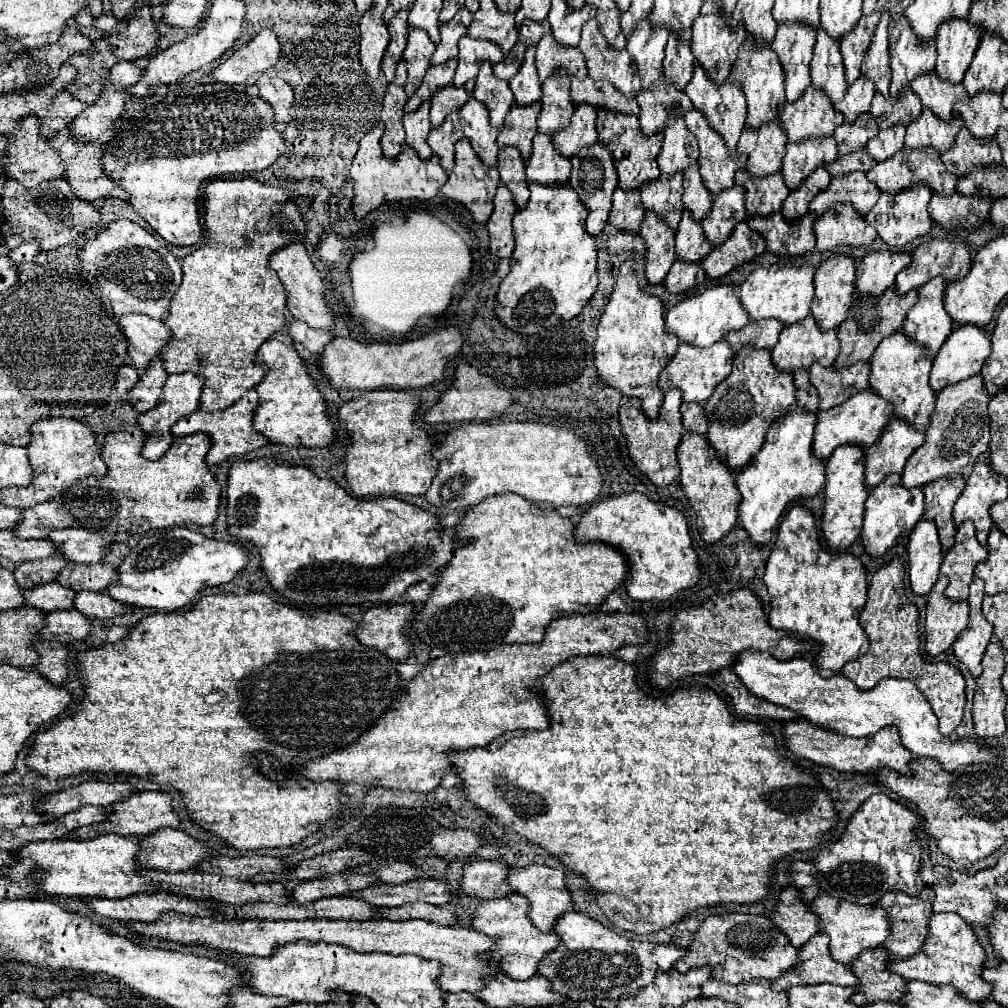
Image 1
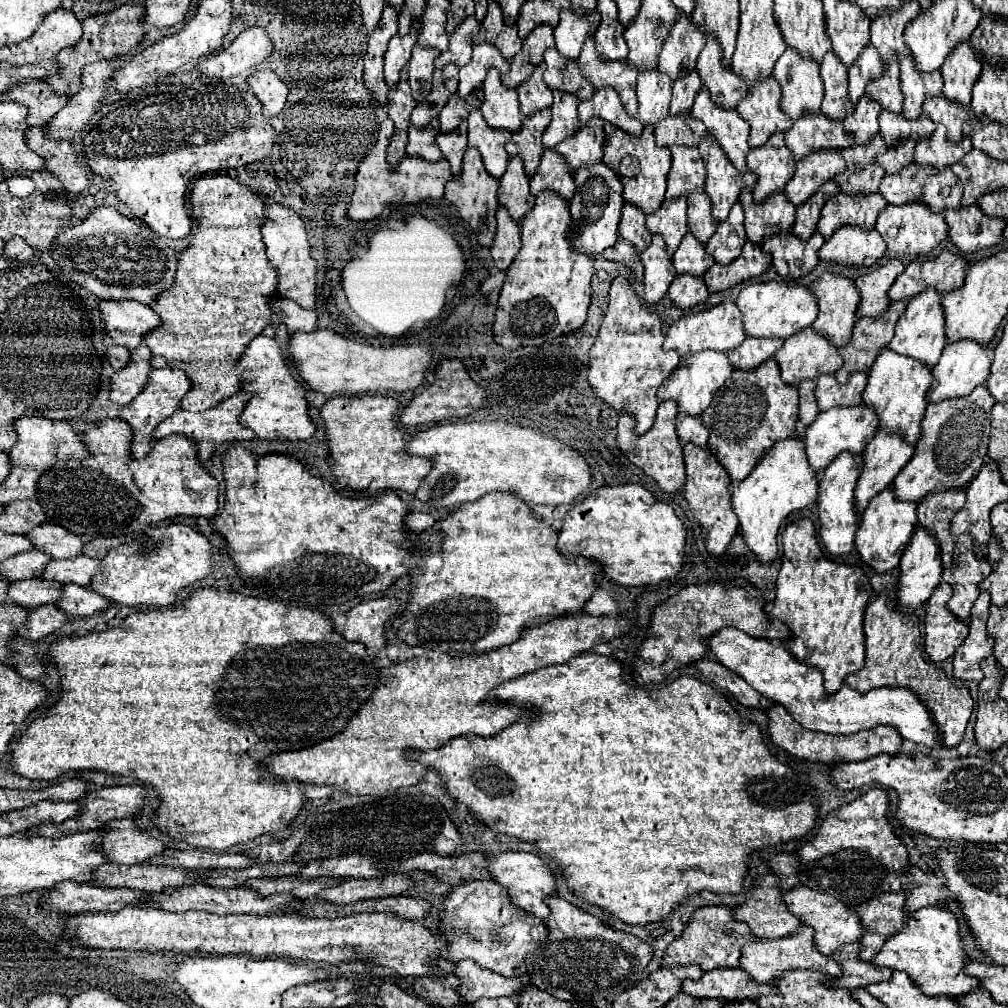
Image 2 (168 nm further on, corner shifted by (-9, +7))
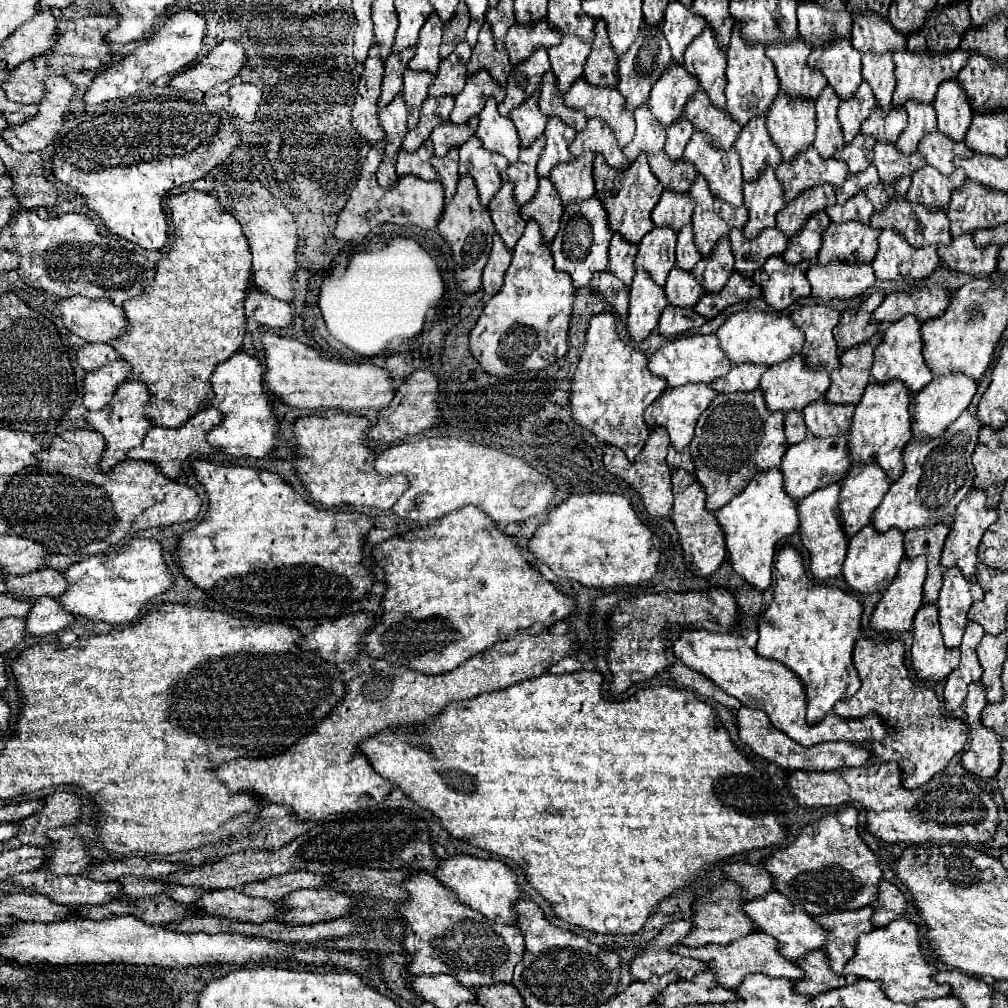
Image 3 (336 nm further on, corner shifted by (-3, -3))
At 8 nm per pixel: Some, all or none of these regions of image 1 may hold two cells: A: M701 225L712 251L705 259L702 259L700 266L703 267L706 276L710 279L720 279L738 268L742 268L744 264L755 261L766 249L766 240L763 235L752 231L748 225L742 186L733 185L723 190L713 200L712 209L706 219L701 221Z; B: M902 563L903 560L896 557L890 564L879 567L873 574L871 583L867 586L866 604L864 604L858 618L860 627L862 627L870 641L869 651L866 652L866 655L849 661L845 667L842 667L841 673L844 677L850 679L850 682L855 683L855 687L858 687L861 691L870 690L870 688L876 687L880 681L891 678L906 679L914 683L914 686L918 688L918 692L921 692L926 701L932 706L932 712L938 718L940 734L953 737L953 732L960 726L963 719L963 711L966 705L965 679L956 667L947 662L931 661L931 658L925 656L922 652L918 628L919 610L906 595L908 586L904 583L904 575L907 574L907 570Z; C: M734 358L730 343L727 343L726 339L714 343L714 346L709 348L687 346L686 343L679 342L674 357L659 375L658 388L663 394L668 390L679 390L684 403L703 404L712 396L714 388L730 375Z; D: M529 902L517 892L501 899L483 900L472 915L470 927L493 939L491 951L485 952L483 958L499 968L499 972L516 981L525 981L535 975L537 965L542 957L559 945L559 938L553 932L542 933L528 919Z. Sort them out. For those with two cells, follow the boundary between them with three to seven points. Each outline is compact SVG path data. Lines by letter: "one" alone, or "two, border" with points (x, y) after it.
A: two, border (746, 220), (742, 220), (730, 232), (726, 240), (712, 249)
B: one
C: one
D: one

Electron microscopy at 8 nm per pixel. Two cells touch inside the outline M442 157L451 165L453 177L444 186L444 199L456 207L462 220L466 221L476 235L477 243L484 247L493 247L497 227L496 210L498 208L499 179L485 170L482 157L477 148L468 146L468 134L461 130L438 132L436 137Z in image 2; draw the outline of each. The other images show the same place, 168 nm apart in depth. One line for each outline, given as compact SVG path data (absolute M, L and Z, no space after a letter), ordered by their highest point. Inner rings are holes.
M461 130L438 132L436 143L440 148L442 157L448 160L448 164L451 165L453 177L462 174L462 162L468 148L468 134L461 132Z
M468 146L462 162L462 174L452 177L444 186L444 199L456 207L462 220L466 221L476 235L477 243L484 247L493 247L497 227L496 210L498 208L499 179L485 170L482 157L477 148Z

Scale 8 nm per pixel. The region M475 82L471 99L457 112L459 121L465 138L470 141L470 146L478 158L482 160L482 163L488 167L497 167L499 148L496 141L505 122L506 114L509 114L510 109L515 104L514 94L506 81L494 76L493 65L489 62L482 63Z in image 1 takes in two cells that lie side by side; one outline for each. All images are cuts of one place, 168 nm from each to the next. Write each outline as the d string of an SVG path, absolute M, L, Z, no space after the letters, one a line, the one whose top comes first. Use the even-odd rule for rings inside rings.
M489 62L482 63L475 82L471 97L487 107L491 127L502 128L506 114L515 104L509 84L494 76L493 65Z
M474 97L457 112L465 138L485 166L497 167L499 148L496 143L501 128L490 125L487 107Z

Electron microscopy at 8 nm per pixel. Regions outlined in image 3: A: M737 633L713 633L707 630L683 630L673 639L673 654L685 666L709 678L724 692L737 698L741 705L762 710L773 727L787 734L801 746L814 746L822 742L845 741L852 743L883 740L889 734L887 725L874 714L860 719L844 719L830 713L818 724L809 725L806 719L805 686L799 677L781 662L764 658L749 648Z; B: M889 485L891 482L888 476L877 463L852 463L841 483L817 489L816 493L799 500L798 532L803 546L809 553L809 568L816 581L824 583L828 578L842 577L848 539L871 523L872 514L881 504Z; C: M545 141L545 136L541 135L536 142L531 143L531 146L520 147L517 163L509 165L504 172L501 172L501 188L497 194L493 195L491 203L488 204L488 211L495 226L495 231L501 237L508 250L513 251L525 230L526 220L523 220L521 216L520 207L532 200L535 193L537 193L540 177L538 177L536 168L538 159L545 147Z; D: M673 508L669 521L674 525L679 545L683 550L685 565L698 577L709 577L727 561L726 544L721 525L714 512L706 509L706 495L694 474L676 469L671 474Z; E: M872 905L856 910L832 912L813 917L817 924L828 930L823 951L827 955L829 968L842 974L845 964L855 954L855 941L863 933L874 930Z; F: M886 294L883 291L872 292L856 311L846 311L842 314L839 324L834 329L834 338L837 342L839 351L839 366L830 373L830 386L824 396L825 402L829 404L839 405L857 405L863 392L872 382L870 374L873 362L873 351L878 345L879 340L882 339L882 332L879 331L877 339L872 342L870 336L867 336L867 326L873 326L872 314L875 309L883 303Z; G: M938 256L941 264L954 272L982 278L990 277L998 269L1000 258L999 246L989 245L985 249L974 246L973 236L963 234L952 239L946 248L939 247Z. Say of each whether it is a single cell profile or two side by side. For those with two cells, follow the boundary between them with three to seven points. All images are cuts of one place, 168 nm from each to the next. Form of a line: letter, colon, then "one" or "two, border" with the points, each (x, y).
A: one
B: two, border (840, 483), (836, 504), (838, 506), (839, 523), (847, 539)
C: two, border (502, 183), (508, 181), (513, 186), (512, 193), (514, 199), (520, 206)
D: one
E: one
F: two, border (869, 339), (854, 346), (839, 353)
G: one

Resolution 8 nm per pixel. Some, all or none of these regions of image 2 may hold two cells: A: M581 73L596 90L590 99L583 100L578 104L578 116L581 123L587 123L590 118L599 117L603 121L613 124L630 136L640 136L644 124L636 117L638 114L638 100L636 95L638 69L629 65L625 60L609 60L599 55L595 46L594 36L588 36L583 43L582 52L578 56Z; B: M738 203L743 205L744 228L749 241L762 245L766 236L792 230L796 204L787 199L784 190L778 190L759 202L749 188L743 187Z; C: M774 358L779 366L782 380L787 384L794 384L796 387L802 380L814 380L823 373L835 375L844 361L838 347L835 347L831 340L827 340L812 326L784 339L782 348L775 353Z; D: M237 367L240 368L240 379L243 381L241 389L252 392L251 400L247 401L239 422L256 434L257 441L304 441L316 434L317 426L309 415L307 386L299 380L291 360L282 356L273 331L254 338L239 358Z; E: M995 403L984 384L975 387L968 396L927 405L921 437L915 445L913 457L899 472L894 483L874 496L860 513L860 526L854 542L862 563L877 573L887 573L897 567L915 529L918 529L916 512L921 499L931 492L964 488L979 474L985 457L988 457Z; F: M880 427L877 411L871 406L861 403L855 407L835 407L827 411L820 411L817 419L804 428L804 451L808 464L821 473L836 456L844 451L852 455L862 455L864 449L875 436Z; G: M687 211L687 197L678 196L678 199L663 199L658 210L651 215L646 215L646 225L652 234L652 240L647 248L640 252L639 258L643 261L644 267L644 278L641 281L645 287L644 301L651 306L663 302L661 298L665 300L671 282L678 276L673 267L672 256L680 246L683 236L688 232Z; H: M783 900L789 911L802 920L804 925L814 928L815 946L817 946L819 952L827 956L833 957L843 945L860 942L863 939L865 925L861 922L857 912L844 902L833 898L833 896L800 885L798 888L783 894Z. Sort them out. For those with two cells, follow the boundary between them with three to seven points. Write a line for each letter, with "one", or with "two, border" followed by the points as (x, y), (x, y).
A: two, border (596, 89), (598, 87), (610, 86), (618, 94), (624, 110), (629, 115), (635, 117)
B: one
C: one
D: one
E: two, border (892, 484), (894, 493), (900, 499), (917, 503)
F: one
G: two, border (652, 234), (657, 233), (662, 238), (666, 246), (666, 252), (671, 257)
H: one

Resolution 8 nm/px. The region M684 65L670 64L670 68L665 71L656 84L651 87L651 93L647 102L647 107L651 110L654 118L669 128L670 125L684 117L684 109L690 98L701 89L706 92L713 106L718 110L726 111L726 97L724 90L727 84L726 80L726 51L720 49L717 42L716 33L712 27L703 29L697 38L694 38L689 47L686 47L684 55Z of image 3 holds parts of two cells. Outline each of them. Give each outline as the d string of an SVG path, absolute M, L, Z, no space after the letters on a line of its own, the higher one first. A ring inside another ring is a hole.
M712 27L703 29L686 47L683 61L685 70L699 82L699 89L706 92L713 106L726 111L726 51L720 49Z
M671 63L651 87L647 107L663 127L669 128L684 117L685 106L697 89L699 82L687 73L684 65Z

